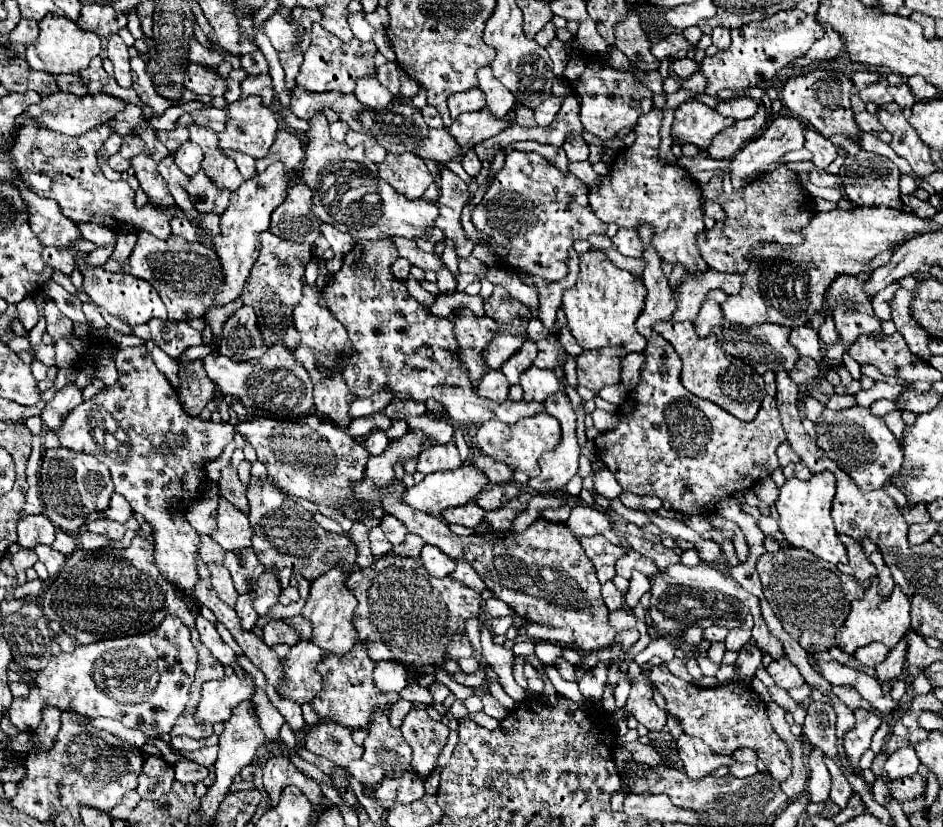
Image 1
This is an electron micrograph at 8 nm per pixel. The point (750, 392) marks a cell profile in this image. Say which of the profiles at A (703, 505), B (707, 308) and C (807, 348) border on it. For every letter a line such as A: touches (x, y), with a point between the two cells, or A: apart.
A: touches (694, 393)
B: touches (697, 333)
C: apart

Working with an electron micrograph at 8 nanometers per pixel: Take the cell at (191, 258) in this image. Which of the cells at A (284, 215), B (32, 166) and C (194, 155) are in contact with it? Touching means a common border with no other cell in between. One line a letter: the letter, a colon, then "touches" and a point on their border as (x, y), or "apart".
A: apart
B: touches (154, 236)
C: apart

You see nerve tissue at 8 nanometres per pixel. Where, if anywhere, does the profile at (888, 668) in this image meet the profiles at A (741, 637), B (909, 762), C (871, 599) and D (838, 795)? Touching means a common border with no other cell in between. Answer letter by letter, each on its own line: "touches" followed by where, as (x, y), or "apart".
A: apart
B: apart
C: touches (898, 641)
D: apart

